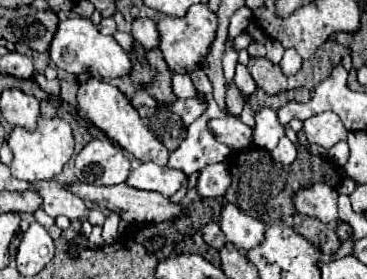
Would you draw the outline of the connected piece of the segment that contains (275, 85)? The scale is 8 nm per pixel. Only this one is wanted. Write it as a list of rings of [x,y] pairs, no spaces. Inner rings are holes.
[[[250,58],[248,62],[248,70],[254,78],[254,82],[258,84],[258,88],[262,88],[266,94],[278,94],[282,90],[292,90],[292,88],[298,88],[298,86],[304,86],[308,78],[302,76],[282,76],[282,70],[280,66],[272,64],[268,58]]]

